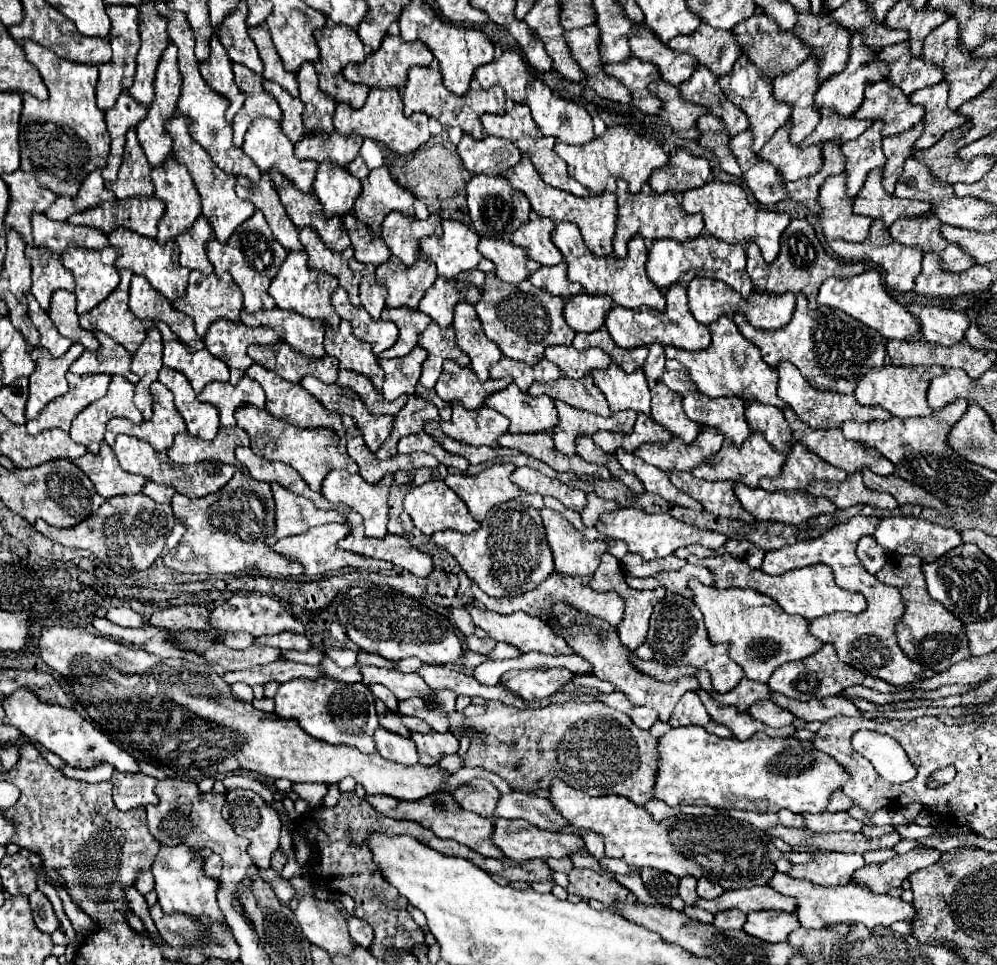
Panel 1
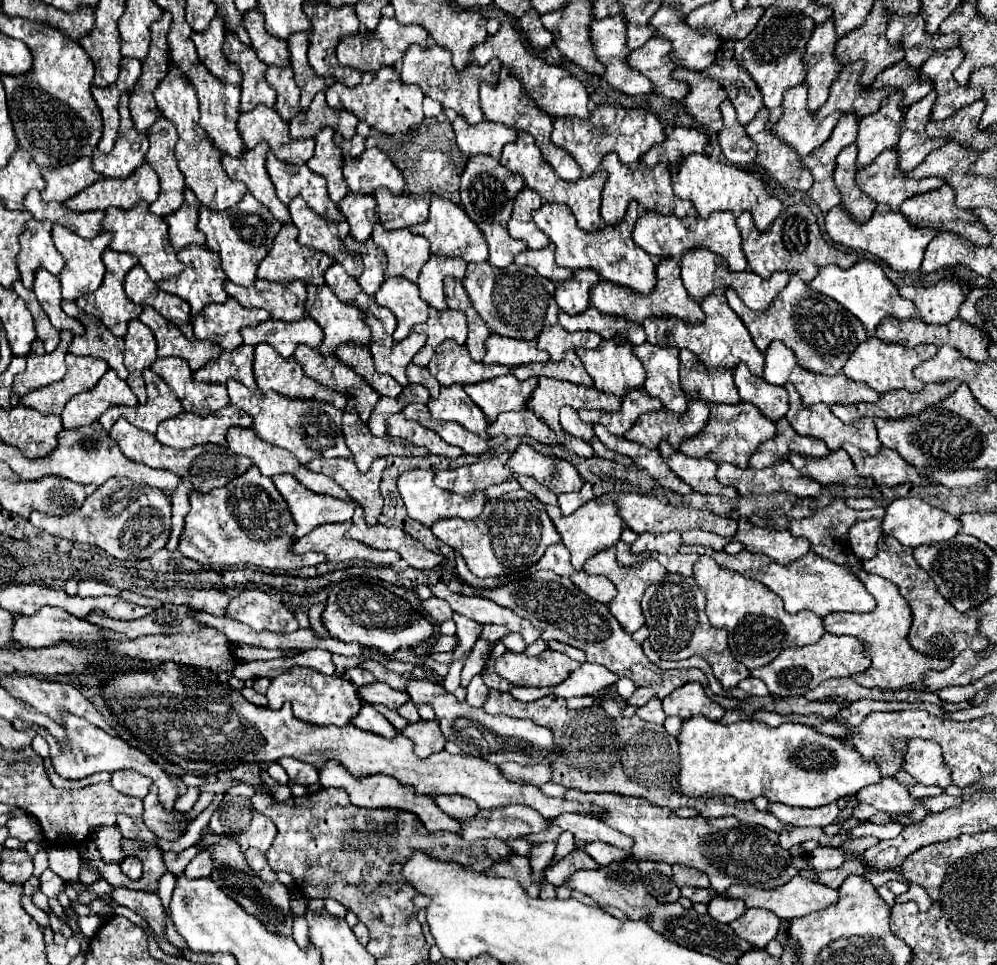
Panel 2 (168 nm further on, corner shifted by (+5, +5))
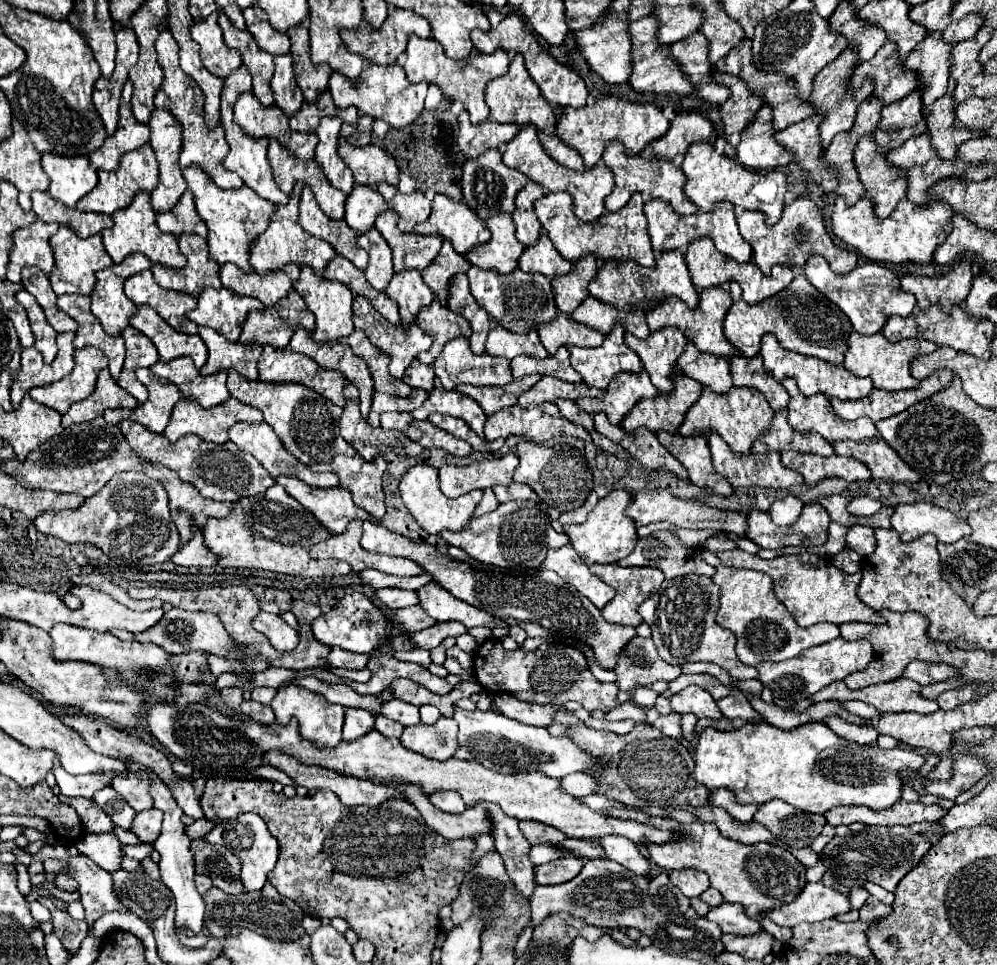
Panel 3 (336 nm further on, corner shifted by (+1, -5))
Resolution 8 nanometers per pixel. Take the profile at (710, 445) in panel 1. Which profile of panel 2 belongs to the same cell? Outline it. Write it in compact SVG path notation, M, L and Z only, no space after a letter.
M688 398L688 408L684 414L668 412L666 408L642 414L636 424L624 434L626 440L646 444L656 448L662 440L668 440L674 448L680 446L680 440L698 434L708 420L708 404L700 398Z

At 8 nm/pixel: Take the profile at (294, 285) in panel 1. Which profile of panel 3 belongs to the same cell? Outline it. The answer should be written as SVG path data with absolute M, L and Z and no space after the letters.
M296 182L296 188L290 196L290 202L286 206L276 206L276 214L272 216L270 228L260 234L260 238L256 240L256 244L252 246L250 252L250 264L258 274L270 274L276 270L282 270L288 264L294 264L298 268L310 266L314 270L314 274L318 278L324 276L324 270L328 266L328 262L332 258L336 258L336 252L332 250L332 246L328 246L328 242L322 242L320 238L312 238L308 236L300 224L298 224L298 202L300 202L300 192L304 188L304 182Z

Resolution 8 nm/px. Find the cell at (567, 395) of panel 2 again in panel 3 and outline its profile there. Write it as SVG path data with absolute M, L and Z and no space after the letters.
M544 376L538 384L534 384L526 394L520 396L518 404L522 408L528 406L538 406L544 402L552 402L556 404L558 398L566 398L566 400L578 400L584 396L594 396L594 398L604 398L604 390L596 390L582 384L570 384L570 382L562 382L554 376Z

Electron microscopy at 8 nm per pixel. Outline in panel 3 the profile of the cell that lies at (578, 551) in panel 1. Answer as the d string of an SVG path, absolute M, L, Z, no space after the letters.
M614 490L606 498L600 498L596 508L588 514L586 522L578 526L564 526L564 532L570 536L570 542L574 550L580 554L582 562L592 566L592 564L614 564L622 558L626 558L634 546L636 546L636 524L626 518L624 510L628 508L632 496L626 490Z

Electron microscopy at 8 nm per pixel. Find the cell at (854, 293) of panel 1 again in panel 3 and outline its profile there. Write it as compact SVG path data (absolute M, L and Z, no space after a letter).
M812 256L804 266L804 276L808 278L808 282L812 282L812 286L816 286L816 290L830 298L850 318L854 330L864 336L878 334L890 316L910 316L916 306L916 298L898 288L900 282L896 274L876 262L862 264L856 270L840 276L830 270L828 262L822 256Z

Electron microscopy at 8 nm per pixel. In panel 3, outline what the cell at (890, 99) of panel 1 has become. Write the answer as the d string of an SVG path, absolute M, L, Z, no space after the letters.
M938 32L928 34L904 62L904 70L918 76L918 90L922 92L924 106L936 102L940 96L946 94L950 50L952 44L948 46L946 42L942 42Z

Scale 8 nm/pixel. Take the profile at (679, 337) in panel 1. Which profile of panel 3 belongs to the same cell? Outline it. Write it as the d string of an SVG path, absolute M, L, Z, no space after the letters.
M668 250L666 254L660 254L654 268L644 268L634 262L604 262L596 278L588 284L588 290L594 298L600 298L600 302L618 306L618 310L632 310L632 306L640 306L644 314L648 314L664 298L672 296L680 298L692 310L698 306L698 292L690 280L688 266L680 250Z

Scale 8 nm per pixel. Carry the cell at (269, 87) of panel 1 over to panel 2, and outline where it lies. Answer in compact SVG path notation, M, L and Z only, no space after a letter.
M270 66L268 72L268 84L272 84L272 88L276 90L276 112L284 118L290 120L294 116L296 110L300 110L298 102L300 102L300 88L294 82L294 72L290 66Z

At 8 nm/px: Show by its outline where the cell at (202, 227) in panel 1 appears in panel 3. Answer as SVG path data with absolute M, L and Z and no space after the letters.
M186 190L186 194L178 200L178 204L170 212L156 214L156 222L162 232L174 236L182 236L182 234L198 234L202 238L208 236L208 230L194 208L194 198L190 190Z

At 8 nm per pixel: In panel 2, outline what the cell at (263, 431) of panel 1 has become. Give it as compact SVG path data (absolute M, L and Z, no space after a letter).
M228 380L226 382L230 402L244 412L248 412L254 418L254 430L260 438L264 438L270 444L282 446L290 450L300 464L308 464L316 456L320 458L350 458L352 452L344 442L342 434L342 412L336 410L336 406L318 402L318 400L306 400L306 398L288 398L276 392L262 392L260 388L250 390L238 380Z

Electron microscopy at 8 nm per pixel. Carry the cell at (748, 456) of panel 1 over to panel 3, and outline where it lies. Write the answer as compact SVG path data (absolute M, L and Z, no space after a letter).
M704 388L700 400L692 406L692 410L688 410L678 434L688 438L688 436L696 436L696 434L708 436L708 434L716 432L730 446L730 450L734 454L748 456L752 452L752 444L768 432L772 418L774 418L774 412L770 410L766 398L758 390L732 388L726 396L718 396L712 390Z

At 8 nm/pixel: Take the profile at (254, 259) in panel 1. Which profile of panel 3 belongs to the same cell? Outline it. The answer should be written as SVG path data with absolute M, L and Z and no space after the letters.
M190 166L188 170L182 172L186 182L188 182L188 190L192 190L194 194L194 202L196 202L196 210L200 214L200 218L206 222L208 226L208 248L210 248L210 258L216 260L220 266L224 266L226 262L236 264L240 270L244 270L246 274L252 272L252 266L248 262L248 254L250 254L250 246L252 242L256 242L256 238L268 228L268 222L272 220L272 214L276 212L274 206L260 198L254 190L250 190L248 186L242 186L238 190L222 190L218 188L210 176L206 176L200 168Z

